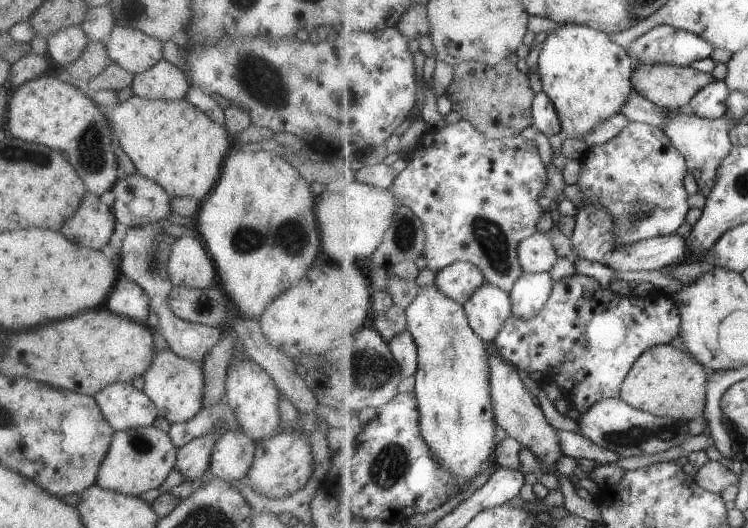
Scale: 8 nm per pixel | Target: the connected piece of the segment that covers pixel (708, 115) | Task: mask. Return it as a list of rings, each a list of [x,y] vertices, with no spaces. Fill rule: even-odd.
[[[715,80],[693,96],[687,109],[700,118],[718,120],[727,115],[730,92],[724,80]]]

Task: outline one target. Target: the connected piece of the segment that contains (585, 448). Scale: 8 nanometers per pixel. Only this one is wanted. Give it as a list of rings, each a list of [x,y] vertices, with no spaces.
[[[559,431],[559,444],[561,444],[561,452],[572,459],[590,459],[598,463],[598,465],[607,465],[615,463],[615,460],[622,458],[619,454],[611,450],[602,448],[592,442],[582,433]]]

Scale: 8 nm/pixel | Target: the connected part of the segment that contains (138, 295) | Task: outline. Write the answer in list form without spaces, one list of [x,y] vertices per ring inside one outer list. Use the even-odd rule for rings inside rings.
[[[121,272],[118,273],[103,306],[112,313],[144,325],[150,311],[149,297],[145,291]]]

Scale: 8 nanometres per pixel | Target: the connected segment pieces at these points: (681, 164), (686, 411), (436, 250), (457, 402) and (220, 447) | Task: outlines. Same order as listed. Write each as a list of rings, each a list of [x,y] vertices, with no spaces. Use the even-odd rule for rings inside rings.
[[[629,121],[617,136],[604,144],[590,146],[587,150],[581,178],[579,182],[575,182],[581,194],[578,207],[585,204],[601,204],[603,208],[607,208],[607,212],[611,212],[613,234],[617,236],[617,240],[613,240],[614,250],[637,244],[641,240],[671,235],[687,222],[687,216],[692,210],[687,202],[690,196],[685,190],[685,176],[688,173],[689,166],[685,156],[673,145],[671,138],[661,130],[661,127]]]
[[[669,343],[653,346],[633,364],[632,372],[622,385],[622,400],[655,416],[695,420],[704,414],[708,400],[709,377],[705,369],[691,354]]]
[[[461,119],[445,128],[426,128],[407,157],[406,169],[398,174],[390,190],[399,204],[411,208],[423,220],[423,257],[428,269],[437,274],[455,262],[473,262],[483,270],[486,282],[511,293],[515,282],[525,274],[519,264],[519,244],[537,232],[539,218],[544,212],[539,204],[539,194],[547,187],[548,170],[534,140],[520,135],[489,140],[473,124]]]
[[[436,285],[423,286],[412,304],[405,308],[407,329],[411,332],[418,348],[418,370],[416,386],[418,408],[423,436],[431,446],[433,454],[441,464],[457,478],[459,488],[469,486],[481,474],[498,465],[497,418],[493,408],[491,392],[491,371],[489,370],[489,347],[473,331],[463,304],[449,298]]]
[[[227,430],[213,445],[208,473],[229,483],[244,480],[254,457],[254,443],[241,430]]]

